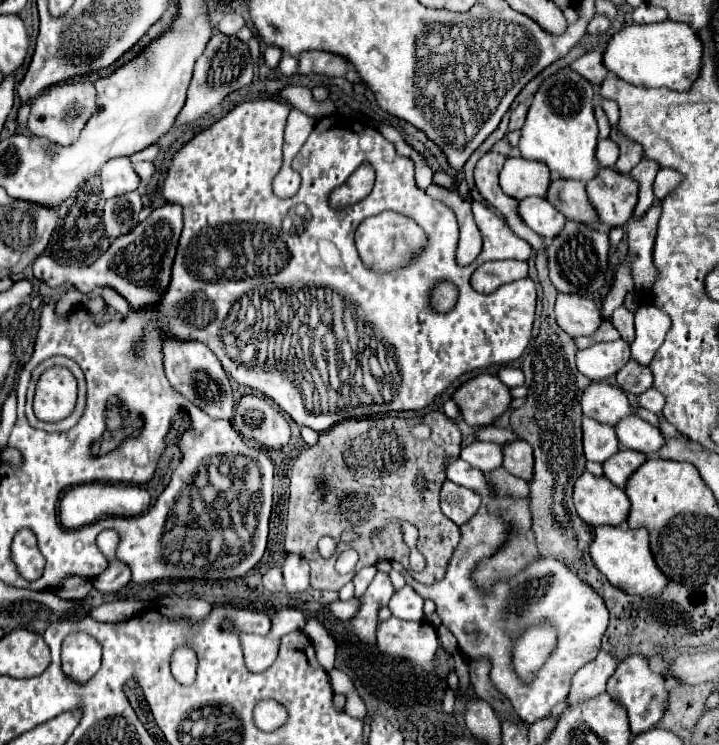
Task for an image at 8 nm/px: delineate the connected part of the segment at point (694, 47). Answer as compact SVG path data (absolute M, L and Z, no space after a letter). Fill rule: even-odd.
M664 20L644 26L632 24L612 36L604 52L604 66L634 86L666 86L684 92L702 70L702 50L702 40L684 22Z

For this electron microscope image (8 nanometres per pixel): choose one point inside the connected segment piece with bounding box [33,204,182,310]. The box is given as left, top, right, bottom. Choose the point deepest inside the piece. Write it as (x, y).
(139, 265)

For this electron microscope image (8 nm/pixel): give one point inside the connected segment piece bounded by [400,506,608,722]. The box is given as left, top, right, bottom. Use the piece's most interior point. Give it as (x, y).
(545, 592)

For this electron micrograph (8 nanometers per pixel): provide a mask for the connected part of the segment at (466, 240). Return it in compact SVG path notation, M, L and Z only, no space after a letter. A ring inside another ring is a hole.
M430 184L426 188L426 192L432 198L442 200L446 206L450 206L454 210L458 224L460 224L460 242L458 242L458 250L456 250L456 264L458 266L472 264L476 260L476 256L480 254L482 236L480 236L480 230L474 222L470 202L466 202L456 190L448 190L448 188L438 186L438 184Z

